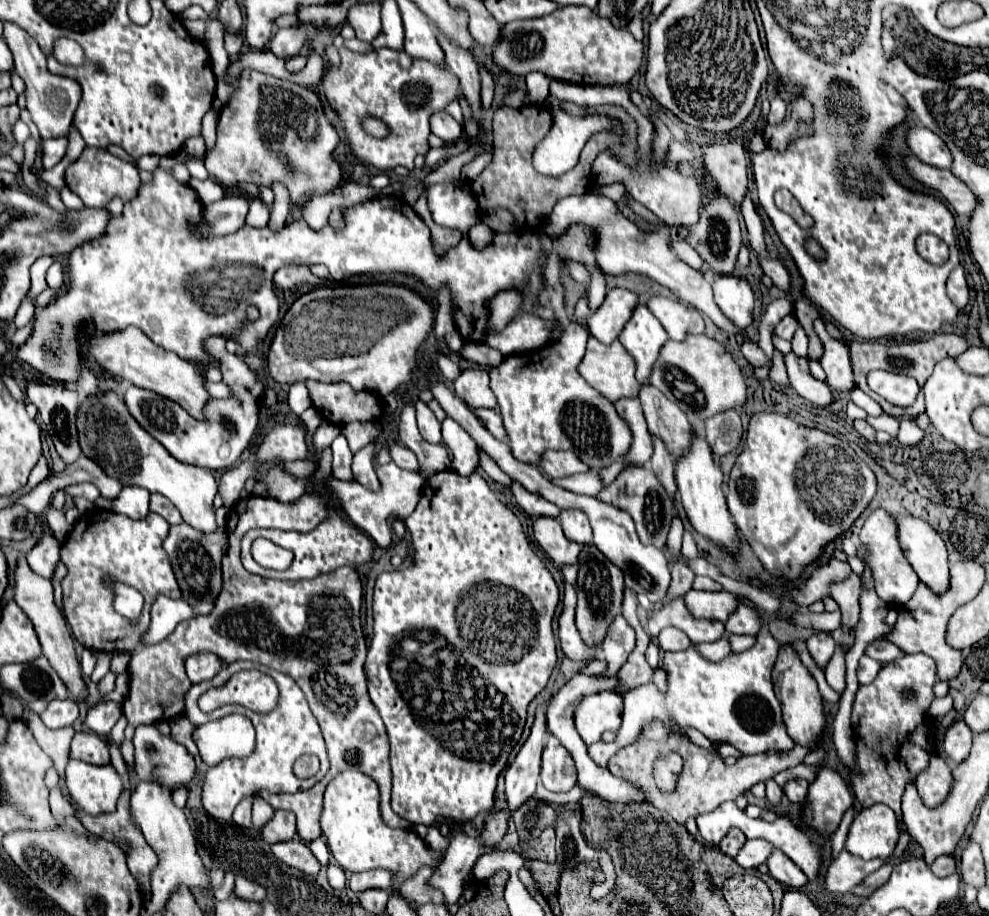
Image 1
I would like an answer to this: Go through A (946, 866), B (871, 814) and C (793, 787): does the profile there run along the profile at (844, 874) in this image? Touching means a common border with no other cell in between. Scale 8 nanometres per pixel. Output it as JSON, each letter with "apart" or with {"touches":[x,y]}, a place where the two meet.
{"A":"apart","B":{"touches":[861,857]},"C":"apart"}

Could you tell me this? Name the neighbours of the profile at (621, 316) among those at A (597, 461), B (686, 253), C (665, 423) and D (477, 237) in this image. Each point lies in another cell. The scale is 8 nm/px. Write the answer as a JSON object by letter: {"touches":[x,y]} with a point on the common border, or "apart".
{"A":{"touches":[587,329]},"B":"apart","C":"apart","D":"apart"}

